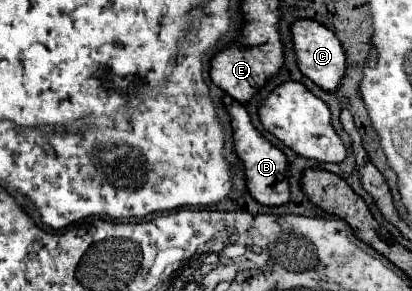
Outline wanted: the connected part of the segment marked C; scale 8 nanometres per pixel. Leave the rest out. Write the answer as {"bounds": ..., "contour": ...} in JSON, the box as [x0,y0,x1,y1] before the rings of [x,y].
{"bounds":[291,20,347,92],"contour":[[[299,20],[291,26],[291,32],[293,32],[299,70],[309,80],[313,80],[321,90],[335,92],[341,86],[341,80],[345,76],[345,68],[347,68],[345,50],[343,50],[343,44],[339,42],[339,38],[329,28],[325,28],[323,24],[315,22],[315,20]]]}

